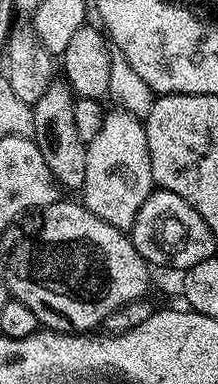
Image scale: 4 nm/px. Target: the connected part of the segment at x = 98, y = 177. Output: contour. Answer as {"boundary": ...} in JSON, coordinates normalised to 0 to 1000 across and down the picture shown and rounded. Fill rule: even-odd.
{"boundary":[[[555,276],[518,286],[528,292],[486,292],[440,359],[394,375],[399,430],[367,521],[408,552],[440,557],[440,568],[477,568],[477,578],[587,599],[716,482],[697,464],[697,411],[679,401],[665,320]]]}

